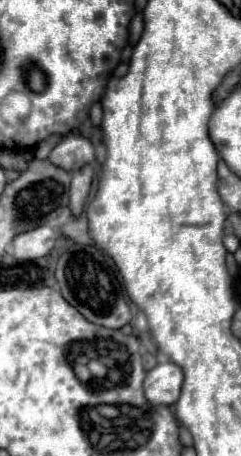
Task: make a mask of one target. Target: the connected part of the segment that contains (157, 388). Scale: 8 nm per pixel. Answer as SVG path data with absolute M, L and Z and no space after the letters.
M172 362L158 364L146 374L146 380L144 380L146 400L152 406L160 406L160 404L172 406L180 398L182 382L184 382L184 374L180 366Z

